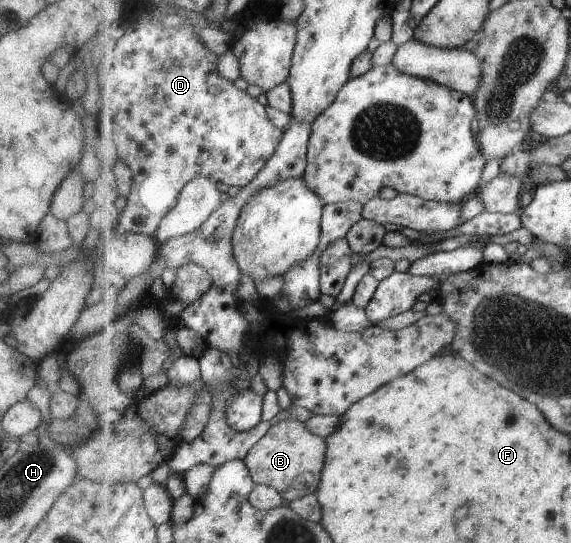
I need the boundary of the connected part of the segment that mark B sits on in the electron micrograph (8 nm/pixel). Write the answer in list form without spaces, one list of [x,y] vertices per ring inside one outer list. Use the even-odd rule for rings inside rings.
[[[282,419],[270,428],[243,460],[253,472],[257,485],[274,487],[291,503],[305,495],[317,493],[318,487],[321,486],[327,451],[327,438],[314,435],[306,422],[300,419]]]

